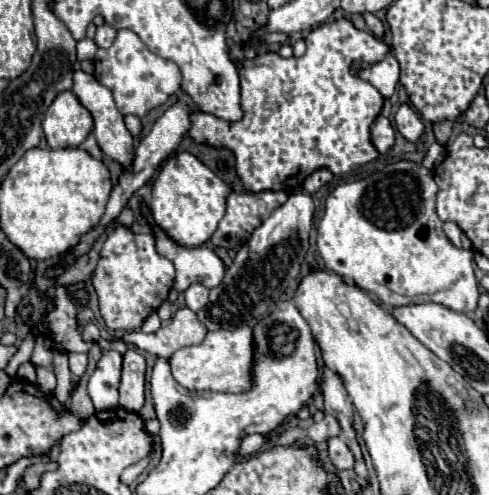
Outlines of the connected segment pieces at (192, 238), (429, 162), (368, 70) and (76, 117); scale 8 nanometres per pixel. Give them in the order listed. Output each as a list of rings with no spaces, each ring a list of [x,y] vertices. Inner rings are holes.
[[[178,152],[170,156],[158,170],[152,182],[150,210],[154,222],[180,246],[200,246],[216,230],[220,218],[226,212],[226,196],[230,188],[218,178],[202,160],[190,152]]]
[[[434,142],[426,153],[425,158],[422,161],[422,165],[430,170],[433,170],[438,163],[440,163],[446,155],[446,150],[443,146],[440,146],[437,142]]]
[[[382,60],[380,64],[372,64],[372,66],[366,66],[366,68],[356,68],[354,70],[360,78],[366,78],[370,84],[374,84],[380,94],[384,98],[390,98],[398,86],[398,62],[394,60]]]
[[[60,92],[44,114],[42,122],[50,148],[78,146],[92,130],[92,114],[70,92]]]

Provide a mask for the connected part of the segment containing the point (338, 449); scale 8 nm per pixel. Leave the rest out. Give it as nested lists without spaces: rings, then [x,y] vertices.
[[[342,438],[328,440],[328,456],[338,470],[350,470],[354,466],[354,456]]]

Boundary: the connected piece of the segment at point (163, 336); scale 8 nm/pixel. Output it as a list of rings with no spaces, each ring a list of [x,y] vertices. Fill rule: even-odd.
[[[184,306],[184,308],[178,308],[174,318],[158,332],[152,332],[152,334],[130,332],[114,340],[130,342],[144,352],[170,358],[176,350],[184,346],[200,344],[206,338],[206,334],[208,334],[206,326],[198,320],[198,316],[188,306]]]

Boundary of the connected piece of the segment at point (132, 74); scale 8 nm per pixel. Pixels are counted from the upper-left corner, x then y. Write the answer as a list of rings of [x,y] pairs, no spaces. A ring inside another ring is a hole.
[[[118,30],[114,44],[108,50],[98,50],[94,58],[94,76],[112,90],[116,108],[122,114],[142,118],[148,110],[164,104],[172,94],[172,80],[180,80],[180,70],[172,60],[152,54],[132,30]]]

